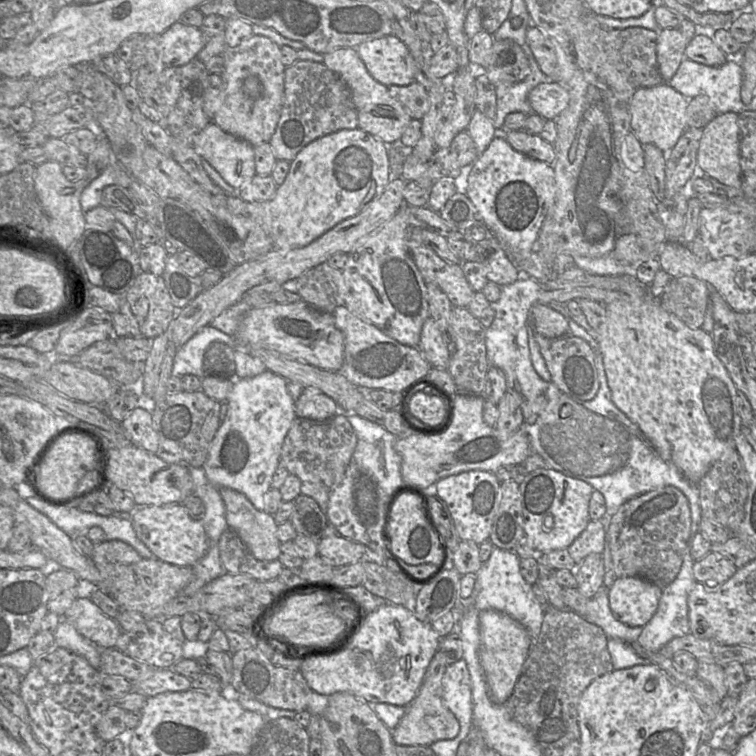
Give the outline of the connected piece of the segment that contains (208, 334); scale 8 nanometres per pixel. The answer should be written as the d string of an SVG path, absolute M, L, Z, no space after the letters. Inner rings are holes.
M208 325L178 349L173 362L172 376L182 377L191 374L201 379L205 377L204 354L214 342L224 343L233 349L238 347L238 340L234 336Z

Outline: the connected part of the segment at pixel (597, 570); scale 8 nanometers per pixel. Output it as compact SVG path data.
M589 554L580 564L576 564L577 588L587 598L593 598L603 586L605 569L601 554Z

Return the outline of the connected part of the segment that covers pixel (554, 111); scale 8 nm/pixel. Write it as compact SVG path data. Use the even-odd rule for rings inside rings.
M542 83L528 94L533 113L545 120L554 120L569 103L569 94L558 83Z

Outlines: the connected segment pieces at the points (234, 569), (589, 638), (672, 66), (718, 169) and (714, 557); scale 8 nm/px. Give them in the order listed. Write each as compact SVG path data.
M230 528L220 536L218 549L221 563L227 573L246 574L256 581L268 581L278 578L283 569L279 559L257 560Z
M544 607L541 629L532 639L529 655L512 696L502 704L526 728L541 750L563 749L580 739L578 704L584 690L597 678L615 670L607 648L609 638L597 625L569 610Z
M666 28L658 33L657 62L664 81L669 82L681 62L686 59L685 49L688 42L678 28Z
M728 112L717 115L703 130L699 140L697 168L708 176L735 190L742 186L742 170L740 164L740 129L739 114Z
M710 551L693 564L696 582L707 586L720 586L731 578L738 568L727 558Z

